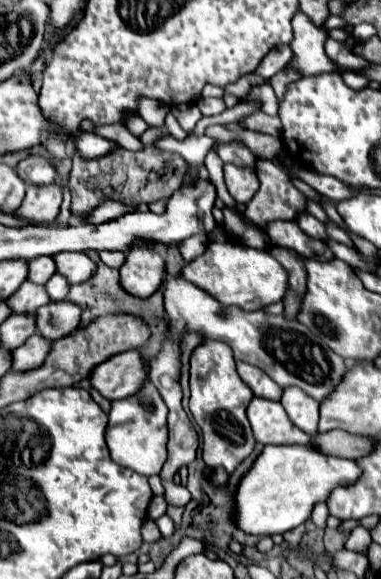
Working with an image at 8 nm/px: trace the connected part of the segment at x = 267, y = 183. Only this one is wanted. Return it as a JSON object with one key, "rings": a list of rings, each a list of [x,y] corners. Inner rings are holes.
{"rings":[[[257,160],[256,173],[260,177],[260,189],[252,197],[252,201],[246,203],[246,209],[244,209],[244,215],[250,221],[254,221],[260,227],[264,227],[270,221],[276,221],[276,219],[290,219],[292,221],[292,219],[296,219],[296,215],[300,211],[306,209],[306,197],[290,183],[288,175],[282,169],[278,169],[271,161]]]}

